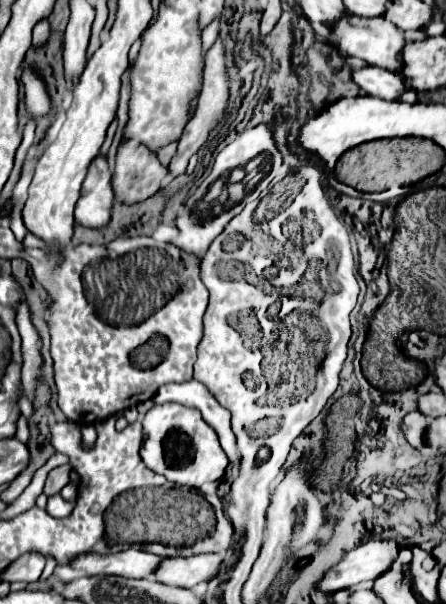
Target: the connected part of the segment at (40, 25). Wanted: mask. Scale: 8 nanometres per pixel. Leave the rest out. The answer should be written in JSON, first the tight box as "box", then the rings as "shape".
{"box":[33,18,49,46],"shape":[[[43,18],[43,20],[39,20],[37,24],[35,24],[35,28],[33,28],[33,44],[35,46],[41,46],[41,44],[45,44],[47,42],[47,38],[49,38],[49,22]]]}

